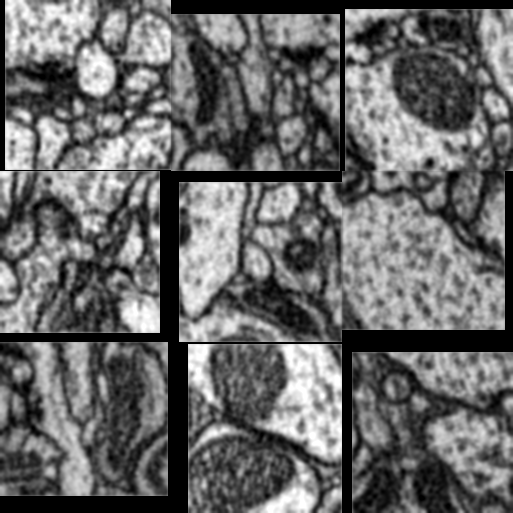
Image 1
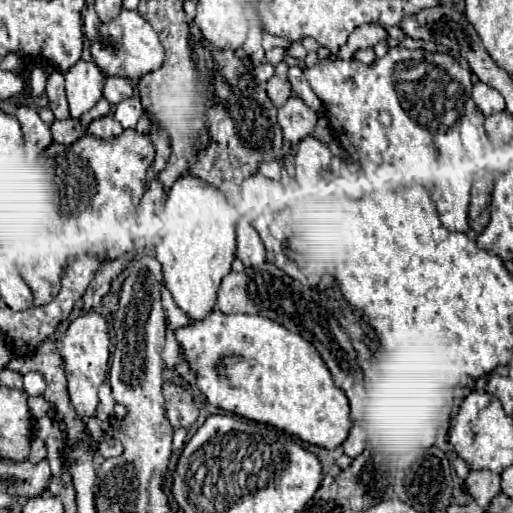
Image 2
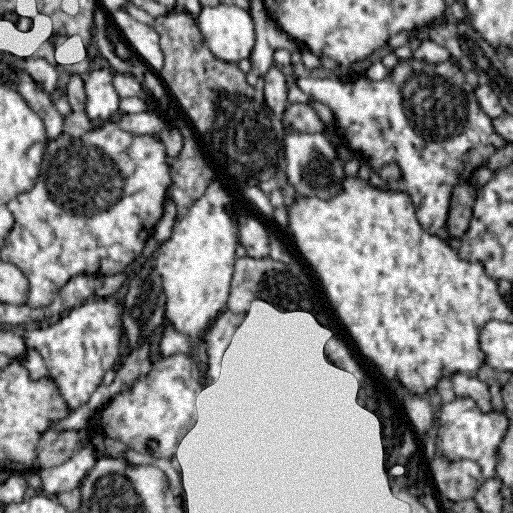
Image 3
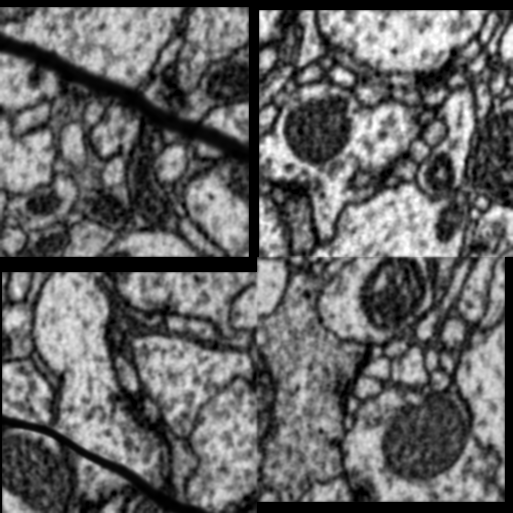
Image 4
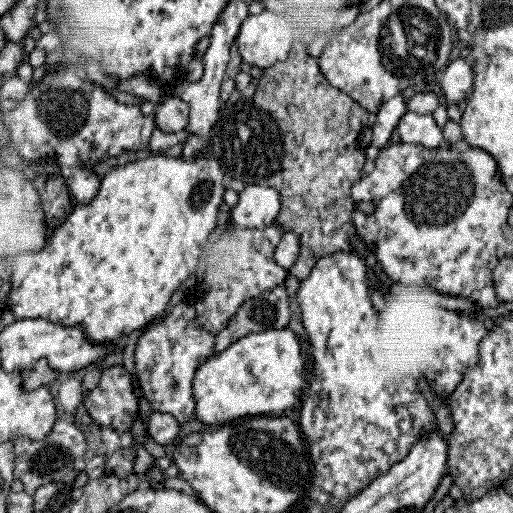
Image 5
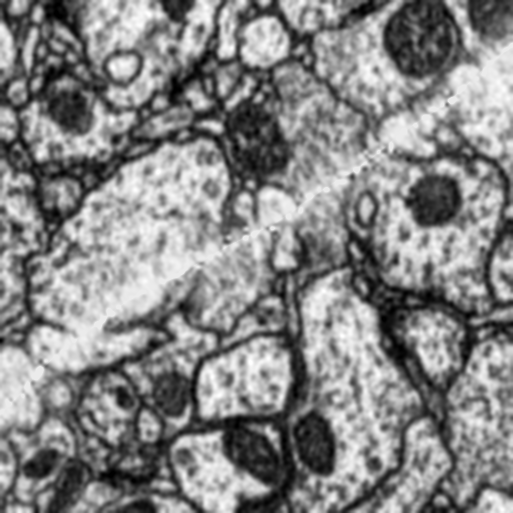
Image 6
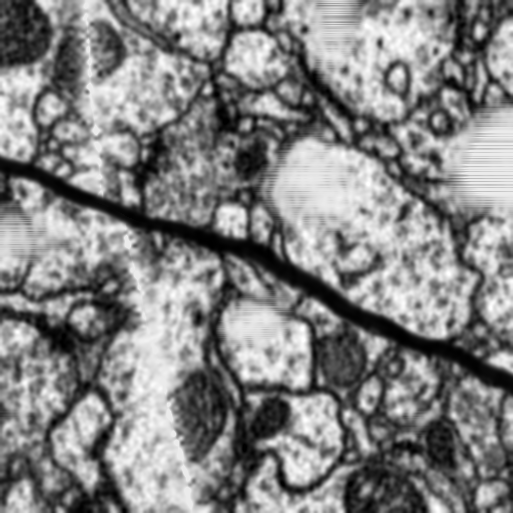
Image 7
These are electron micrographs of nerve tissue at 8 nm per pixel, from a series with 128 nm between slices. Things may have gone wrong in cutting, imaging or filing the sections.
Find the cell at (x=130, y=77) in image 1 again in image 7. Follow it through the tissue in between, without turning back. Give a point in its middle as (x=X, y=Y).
(x=67, y=131)

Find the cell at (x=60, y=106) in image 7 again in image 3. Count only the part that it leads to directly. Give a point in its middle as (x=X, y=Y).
(x=45, y=76)

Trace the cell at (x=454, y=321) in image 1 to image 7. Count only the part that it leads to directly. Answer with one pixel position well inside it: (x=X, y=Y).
(x=369, y=251)

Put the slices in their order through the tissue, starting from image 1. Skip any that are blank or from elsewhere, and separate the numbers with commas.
1, 2, 3, 4, 5, 6, 7

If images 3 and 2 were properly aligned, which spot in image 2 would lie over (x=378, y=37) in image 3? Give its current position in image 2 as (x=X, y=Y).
(x=379, y=33)

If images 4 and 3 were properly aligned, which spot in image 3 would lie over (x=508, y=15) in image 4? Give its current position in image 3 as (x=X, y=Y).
(x=252, y=8)

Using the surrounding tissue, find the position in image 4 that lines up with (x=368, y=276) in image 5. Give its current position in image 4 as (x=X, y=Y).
(x=106, y=305)

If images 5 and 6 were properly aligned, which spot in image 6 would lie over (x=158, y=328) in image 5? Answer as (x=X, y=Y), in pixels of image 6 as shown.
(x=153, y=331)

